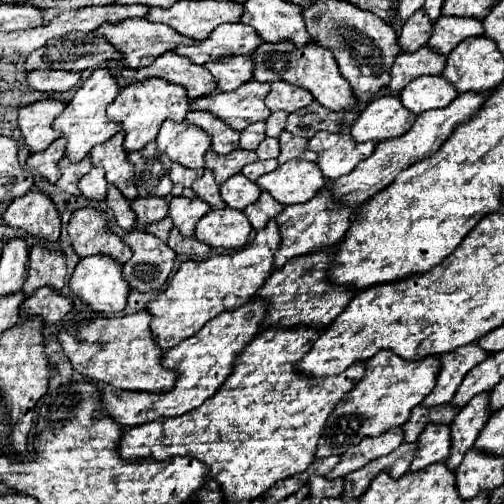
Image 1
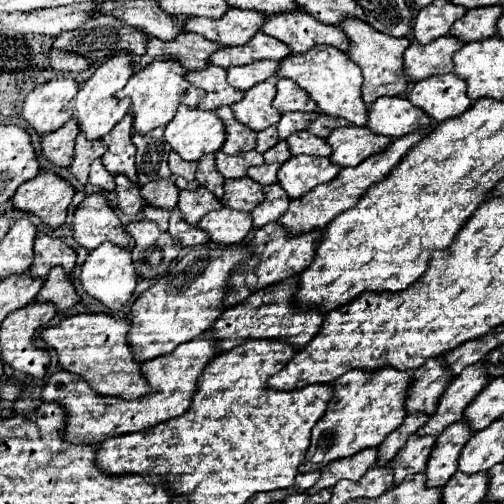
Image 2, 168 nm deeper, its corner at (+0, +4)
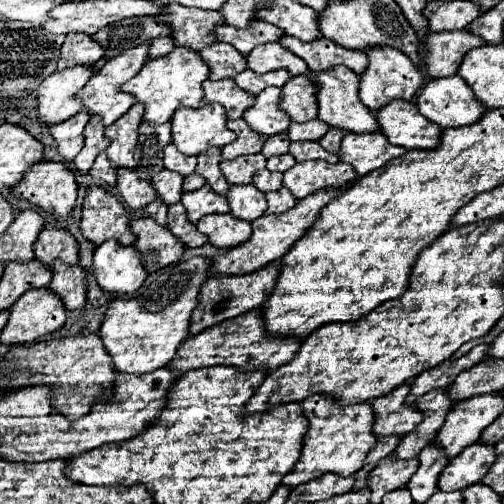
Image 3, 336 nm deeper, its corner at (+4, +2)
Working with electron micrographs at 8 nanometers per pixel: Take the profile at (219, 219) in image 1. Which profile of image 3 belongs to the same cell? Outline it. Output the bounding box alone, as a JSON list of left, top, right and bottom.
[196,214,252,250]

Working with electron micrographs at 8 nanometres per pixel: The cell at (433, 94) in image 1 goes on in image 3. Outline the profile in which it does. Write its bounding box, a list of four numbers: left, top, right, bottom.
[416,74,486,128]

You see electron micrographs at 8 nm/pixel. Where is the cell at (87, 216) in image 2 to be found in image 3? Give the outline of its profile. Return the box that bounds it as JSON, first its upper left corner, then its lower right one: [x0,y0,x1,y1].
[80,186,134,246]

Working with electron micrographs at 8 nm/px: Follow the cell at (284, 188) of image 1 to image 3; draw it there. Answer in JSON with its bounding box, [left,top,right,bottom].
[284,160,356,198]

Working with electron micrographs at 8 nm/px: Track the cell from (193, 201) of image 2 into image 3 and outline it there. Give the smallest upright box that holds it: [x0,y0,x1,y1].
[182,184,228,224]

